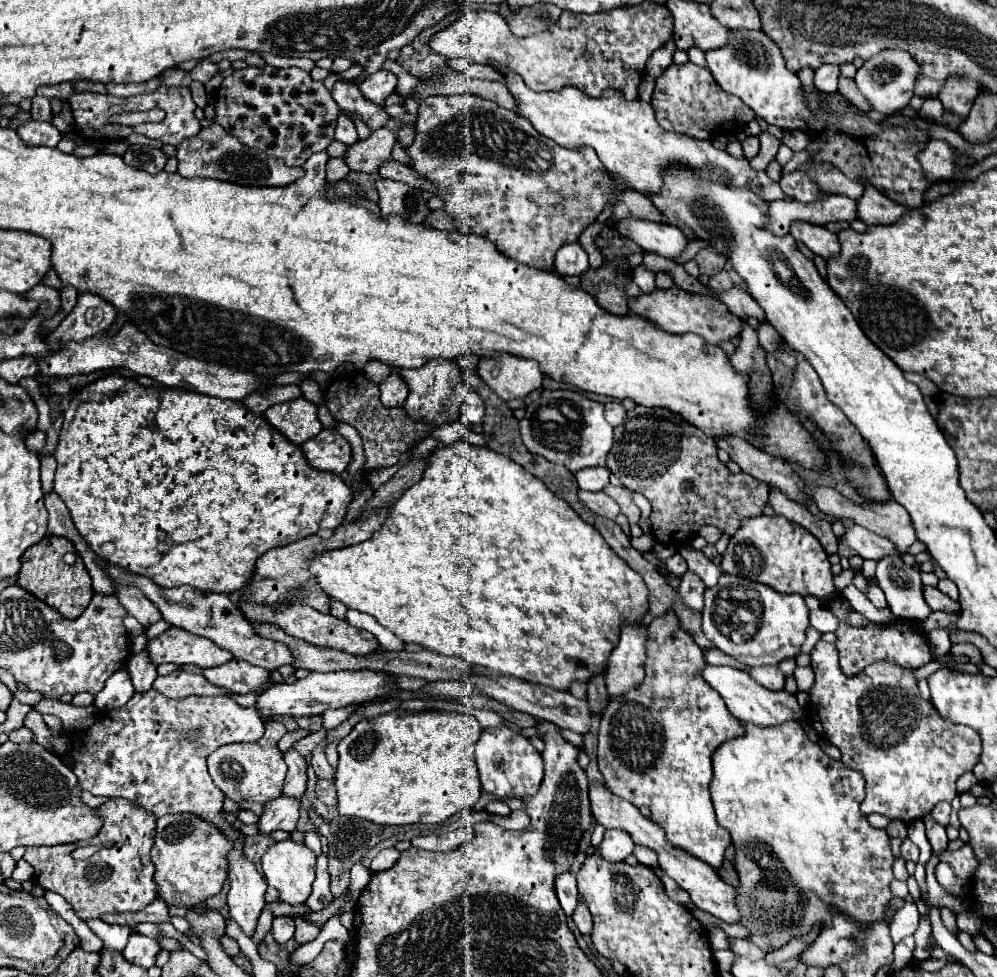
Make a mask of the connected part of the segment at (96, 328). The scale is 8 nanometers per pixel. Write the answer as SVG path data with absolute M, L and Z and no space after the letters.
M91 293L79 295L73 311L51 333L49 343L53 349L59 349L65 341L83 341L87 337L99 335L111 327L115 317L117 313L113 313L111 305L101 301L101 297L93 297Z

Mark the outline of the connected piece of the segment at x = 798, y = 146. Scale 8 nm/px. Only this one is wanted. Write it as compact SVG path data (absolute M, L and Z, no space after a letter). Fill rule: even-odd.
M784 130L782 143L786 144L793 151L799 152L805 150L810 142L810 137L799 130ZM795 132L795 136L794 136Z

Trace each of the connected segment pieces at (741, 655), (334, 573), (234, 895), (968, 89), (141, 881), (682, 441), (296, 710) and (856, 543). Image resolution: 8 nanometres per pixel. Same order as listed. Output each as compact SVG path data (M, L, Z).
M721 575L721 581L713 589L705 591L705 609L701 615L705 637L723 653L751 667L779 665L781 661L795 657L799 653L801 643L805 641L805 629L809 627L809 609L801 595L781 595L767 585L733 575Z
M463 439L453 445L435 449L427 459L429 461L421 481L409 487L391 505L389 517L385 519L381 529L373 533L369 541L333 551L323 551L309 559L309 571L315 575L321 589L329 597L345 603L349 609L373 615L383 627L393 631L405 643L417 643L435 653L463 657L467 663L497 669L501 673L509 673L531 683L565 691L569 689L569 683L589 681L589 677L605 671L609 653L619 641L621 621L643 621L647 613L645 609L647 589L645 583L641 581L641 575L633 573L633 569L629 569L629 565L615 555L615 551L605 543L605 539L595 527L587 525L563 499L553 495L541 479L527 473L521 465L517 465L509 457L495 453L485 445L473 447Z
M237 839L237 847L229 853L229 917L243 929L247 937L255 935L257 919L265 907L265 879L257 873L255 865L243 859L243 839Z
M951 81L941 91L939 101L943 103L945 111L951 111L963 119L969 115L977 93L979 93L979 89L977 89L977 85L973 85L973 81Z
M109 799L97 809L97 813L103 821L101 831L95 837L77 843L77 847L95 845L99 849L89 859L77 861L71 857L75 843L33 847L27 849L23 855L23 859L35 869L35 881L45 891L55 891L63 895L83 921L99 919L103 913L141 911L159 895L157 883L153 879L155 865L149 857L155 839L155 817L125 799Z
M637 405L627 413L625 423L615 427L609 469L625 487L651 501L651 525L657 543L675 545L677 549L695 539L705 523L719 527L727 535L735 535L743 519L763 513L769 497L767 483L747 473L731 473L717 459L717 445L711 437L663 407Z
M369 669L361 671L333 671L333 673L309 673L305 679L297 679L295 683L273 683L263 693L257 695L257 709L261 717L267 721L273 715L293 715L293 717L309 717L321 715L327 709L345 707L349 703L365 703L379 695L393 691L393 683L387 675L375 673Z
M851 525L849 529L845 529L843 541L863 559L875 559L877 561L889 553L895 553L895 547L891 545L889 539L879 537L861 525Z

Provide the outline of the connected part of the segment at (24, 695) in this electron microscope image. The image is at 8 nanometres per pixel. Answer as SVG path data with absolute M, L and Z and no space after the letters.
M17 691L15 699L33 707L33 705L37 705L43 699L43 693L37 693L37 691Z

